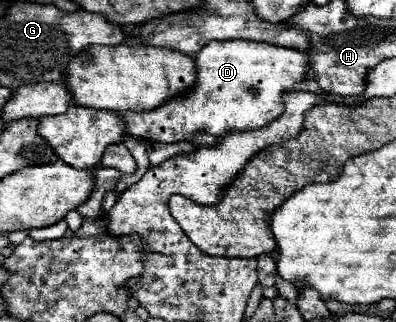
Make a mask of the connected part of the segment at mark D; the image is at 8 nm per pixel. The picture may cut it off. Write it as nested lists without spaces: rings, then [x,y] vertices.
[[[253,40],[211,41],[205,48],[201,48],[201,52],[197,52],[195,64],[197,64],[197,84],[185,96],[169,100],[163,108],[155,108],[151,112],[123,114],[129,134],[147,142],[179,142],[179,140],[189,140],[195,132],[223,136],[231,130],[243,132],[243,130],[261,128],[283,114],[283,96],[297,82],[303,82],[309,72],[309,56],[305,52],[265,42],[253,42]]]

